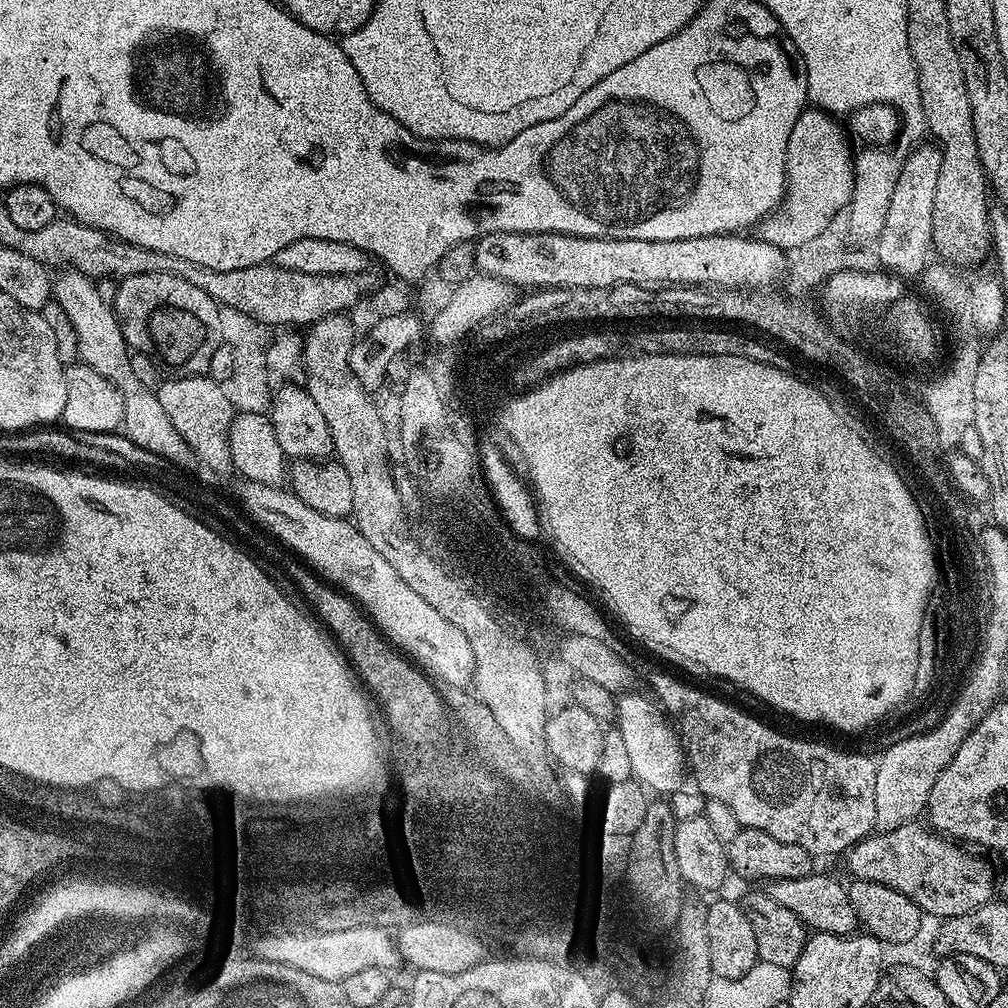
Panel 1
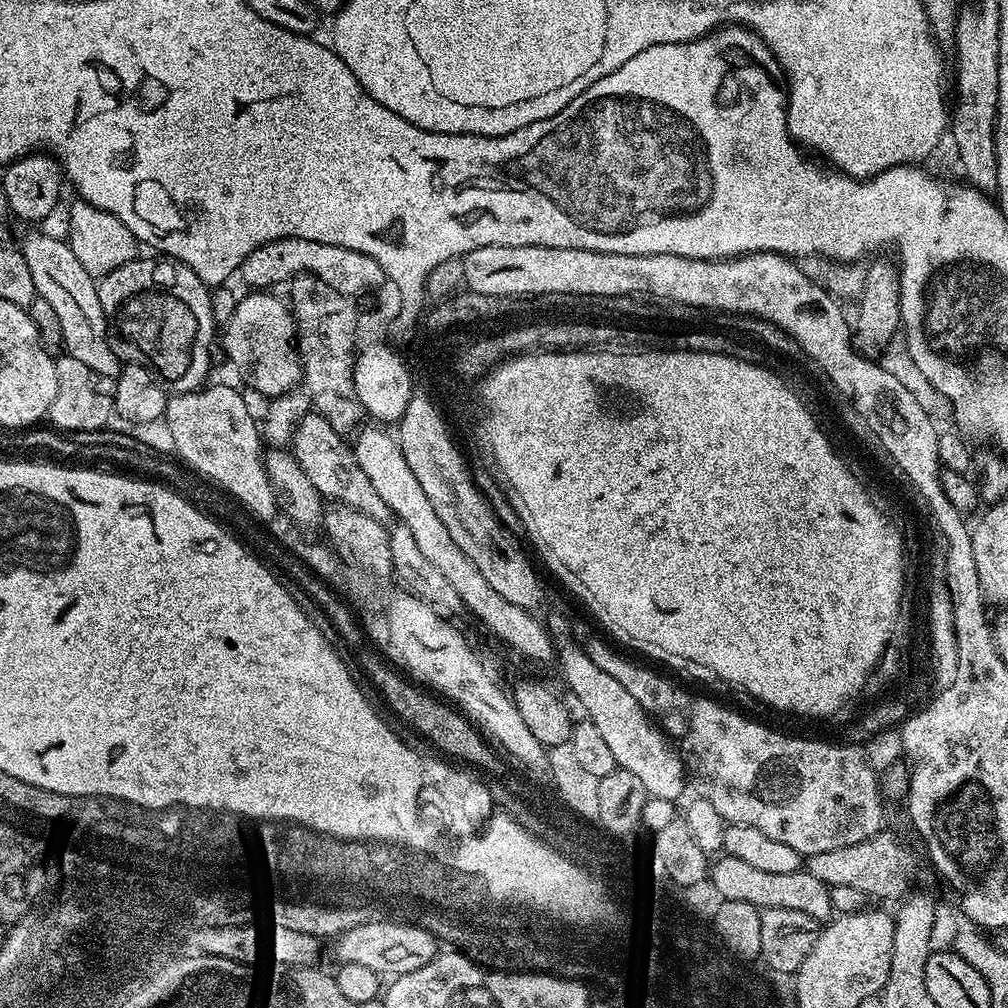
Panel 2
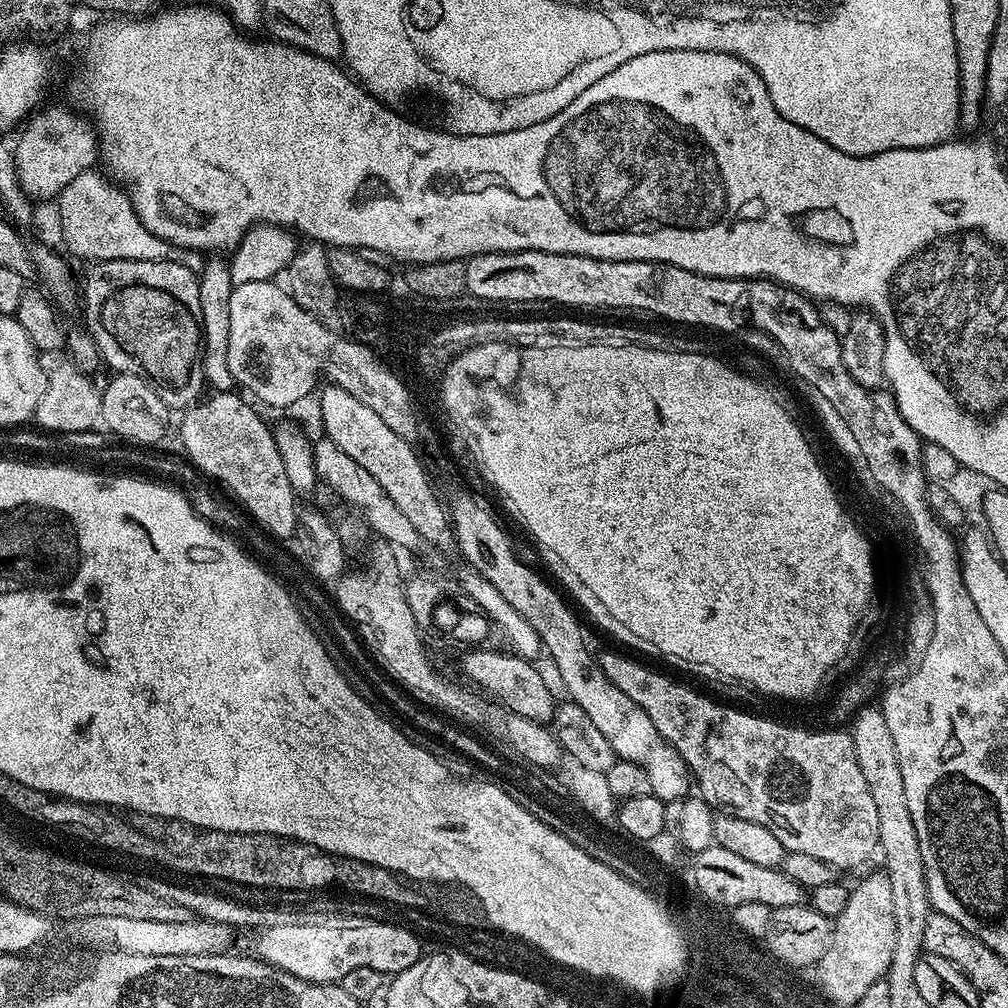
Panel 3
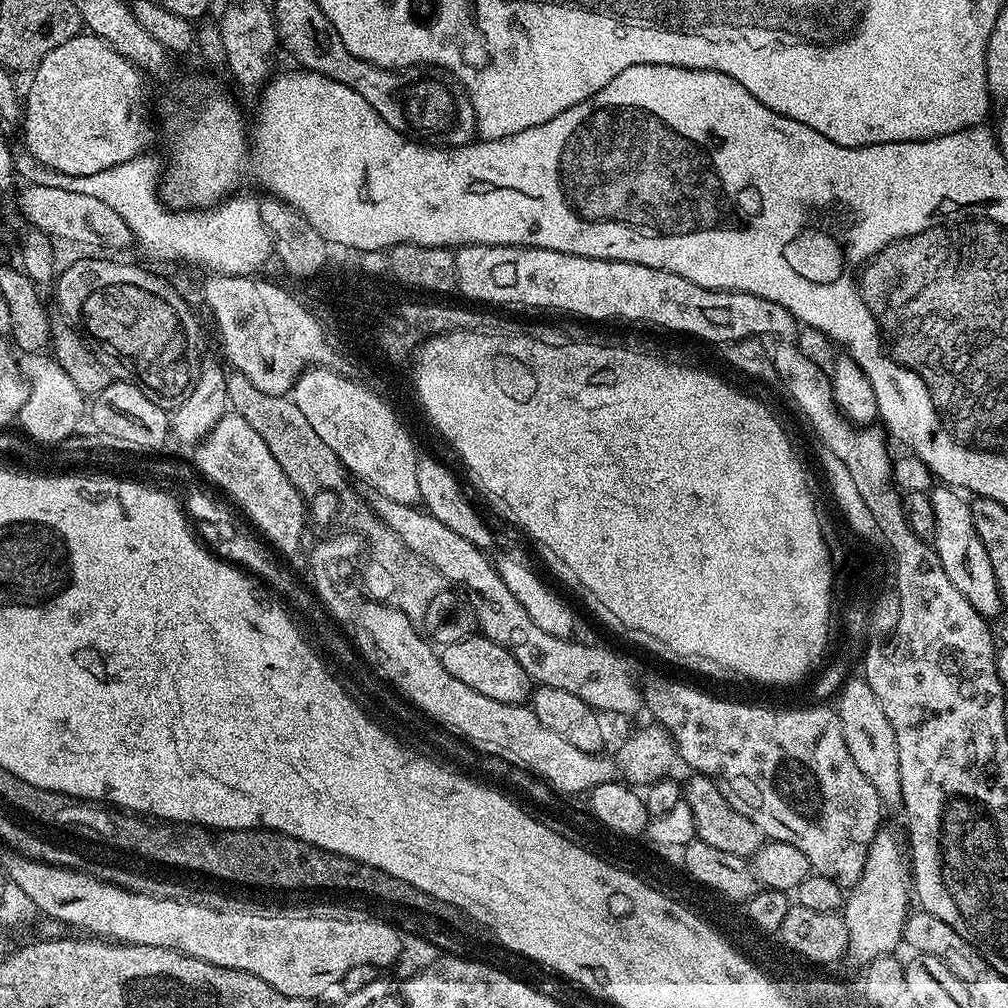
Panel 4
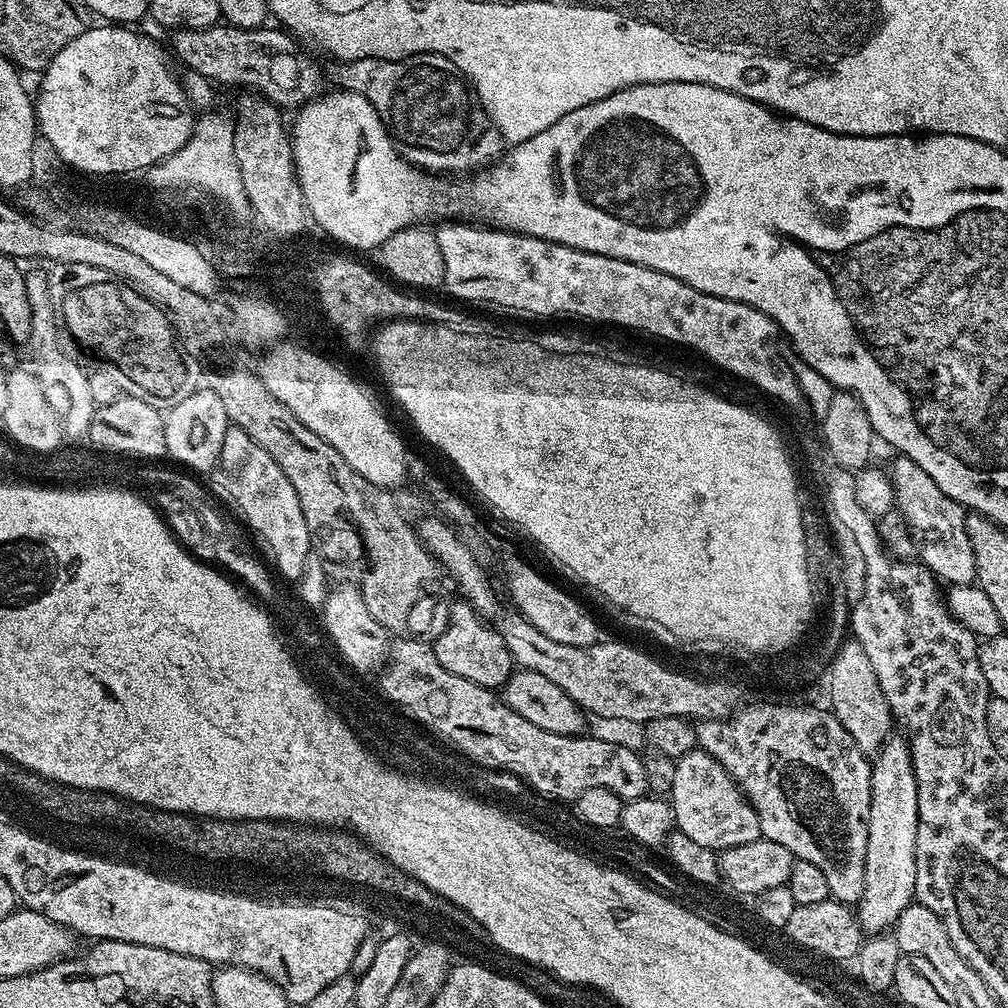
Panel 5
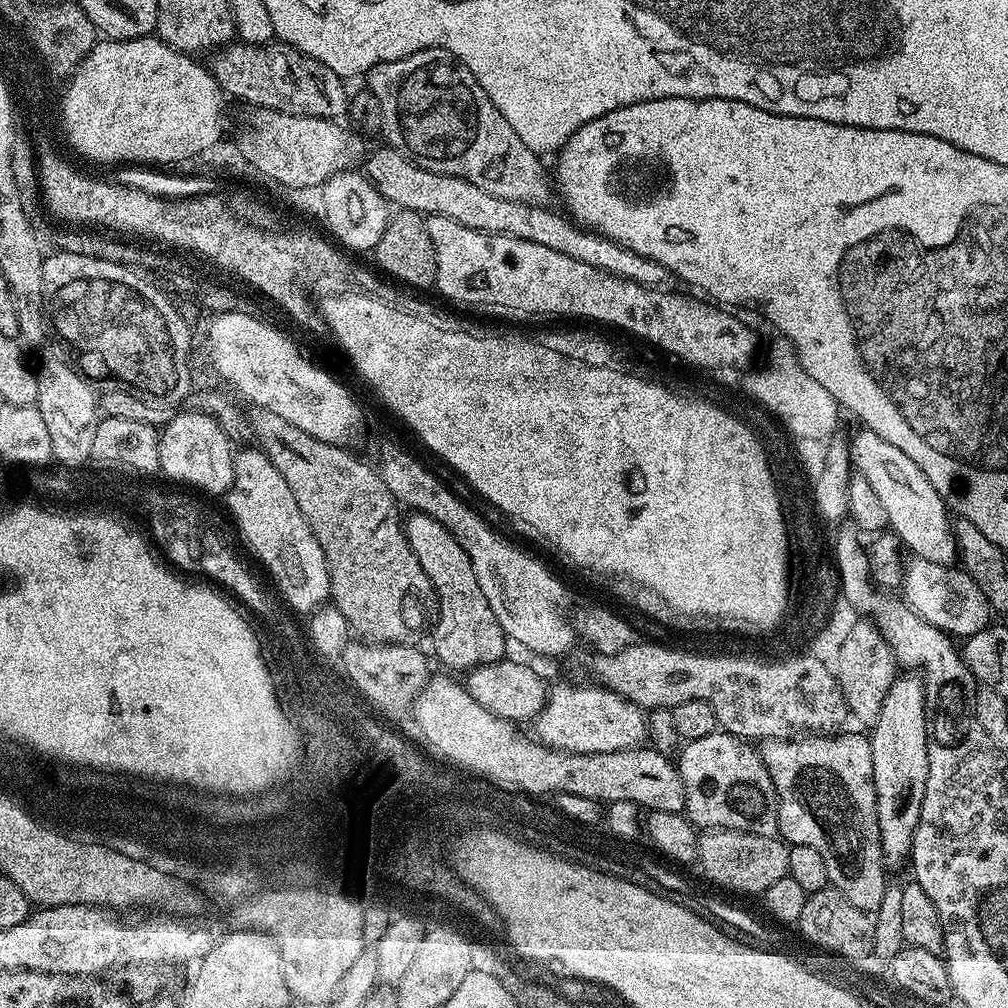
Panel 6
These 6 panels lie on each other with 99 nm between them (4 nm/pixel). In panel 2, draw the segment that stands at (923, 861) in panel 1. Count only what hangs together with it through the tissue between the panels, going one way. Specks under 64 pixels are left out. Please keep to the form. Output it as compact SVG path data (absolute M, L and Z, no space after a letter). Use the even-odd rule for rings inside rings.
M881 830L854 846L842 846L842 850L822 850L822 854L807 857L806 870L829 888L854 886L854 890L862 890L866 898L877 896L880 900L896 902L909 891L908 852L887 830Z

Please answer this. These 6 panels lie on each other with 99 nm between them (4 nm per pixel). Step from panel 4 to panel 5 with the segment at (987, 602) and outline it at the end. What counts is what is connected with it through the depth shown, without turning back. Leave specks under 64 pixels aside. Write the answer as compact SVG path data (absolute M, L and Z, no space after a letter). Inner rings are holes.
M903 454L895 458L897 460L890 467L894 504L911 532L911 543L918 553L919 563L925 564L945 585L971 585L976 579L976 567L974 550L966 534L966 509L954 502L954 498L942 494L938 482L911 458Z

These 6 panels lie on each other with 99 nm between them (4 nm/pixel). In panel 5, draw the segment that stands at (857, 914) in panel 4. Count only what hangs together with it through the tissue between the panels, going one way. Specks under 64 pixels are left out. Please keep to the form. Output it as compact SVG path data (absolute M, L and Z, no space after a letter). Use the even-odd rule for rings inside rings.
M893 734L871 761L870 822L866 838L866 882L858 905L860 927L868 934L884 934L914 902L916 839L918 838L918 782L907 739Z

